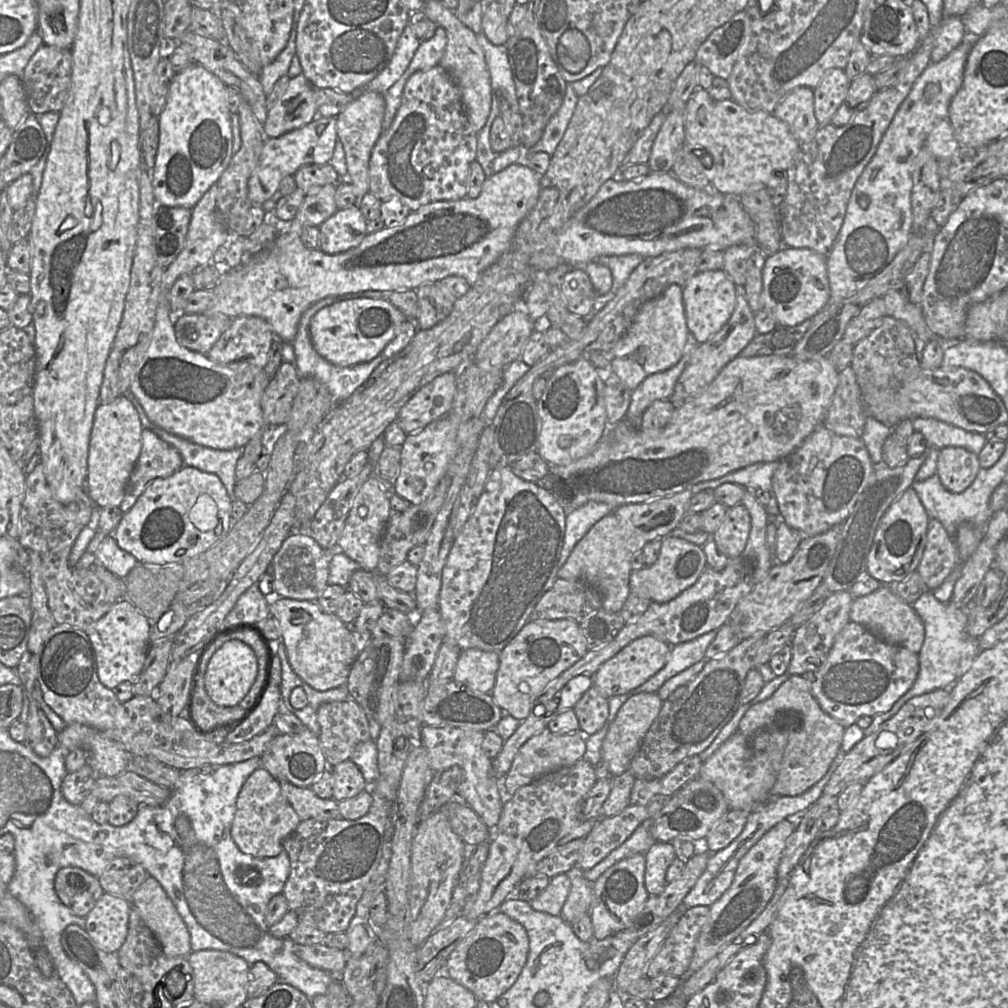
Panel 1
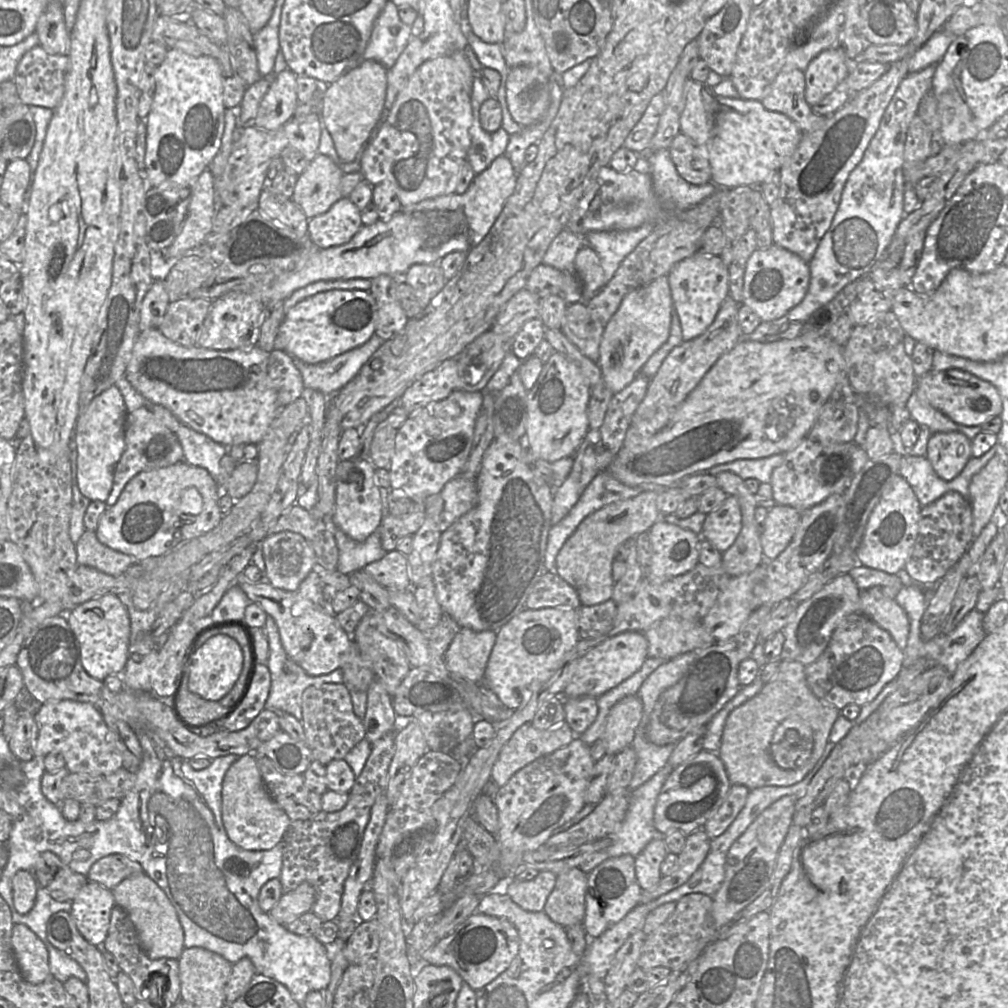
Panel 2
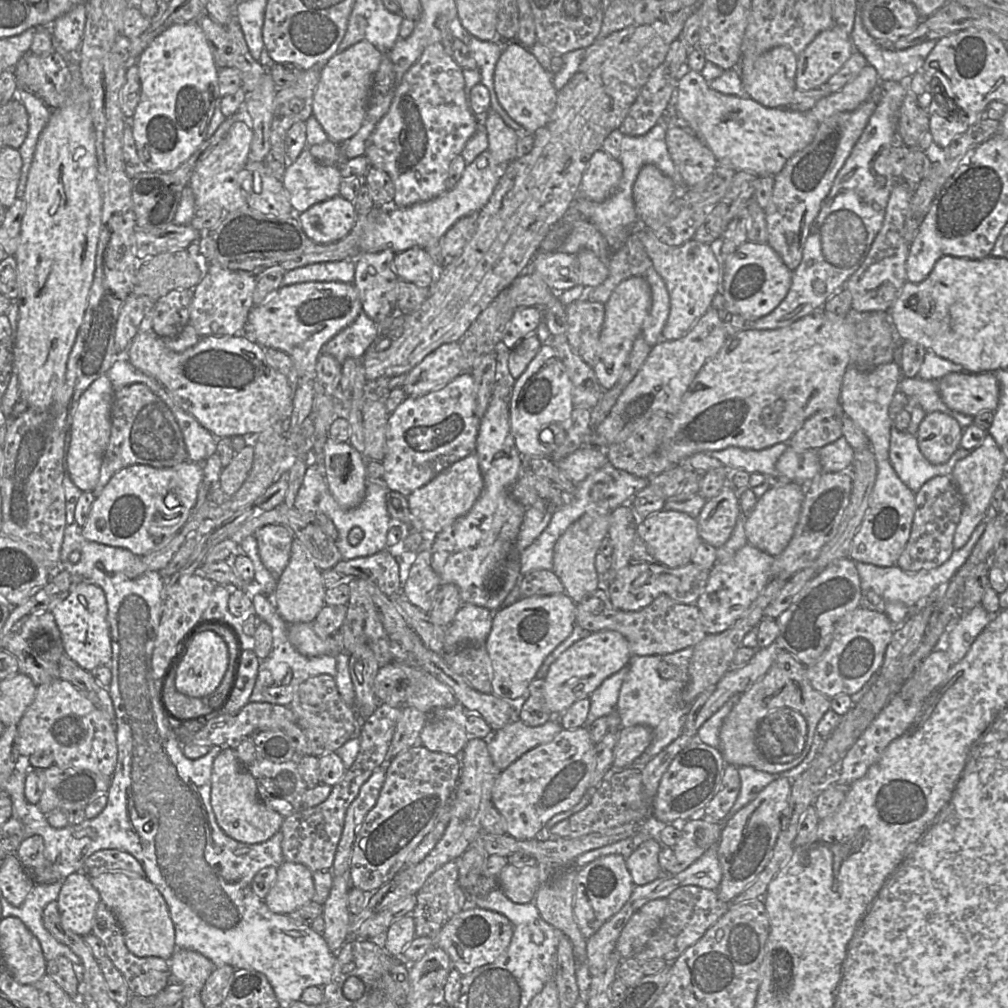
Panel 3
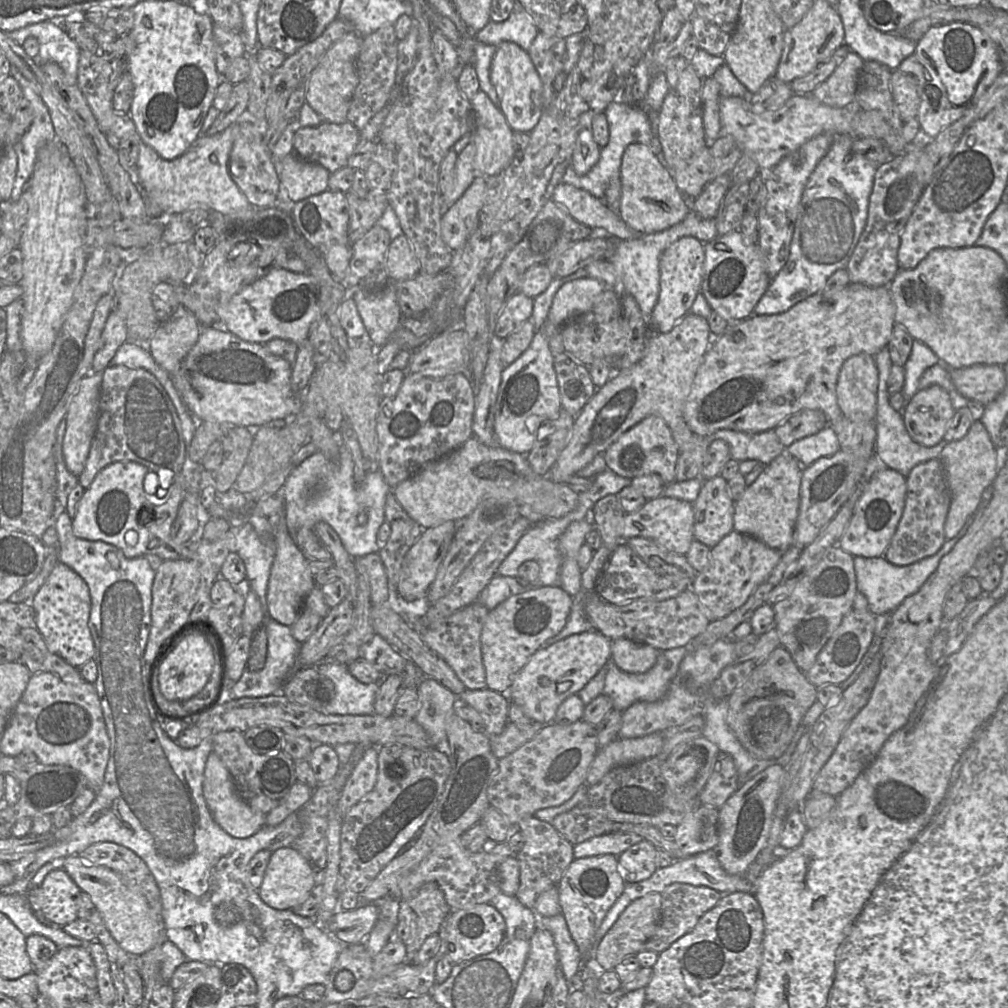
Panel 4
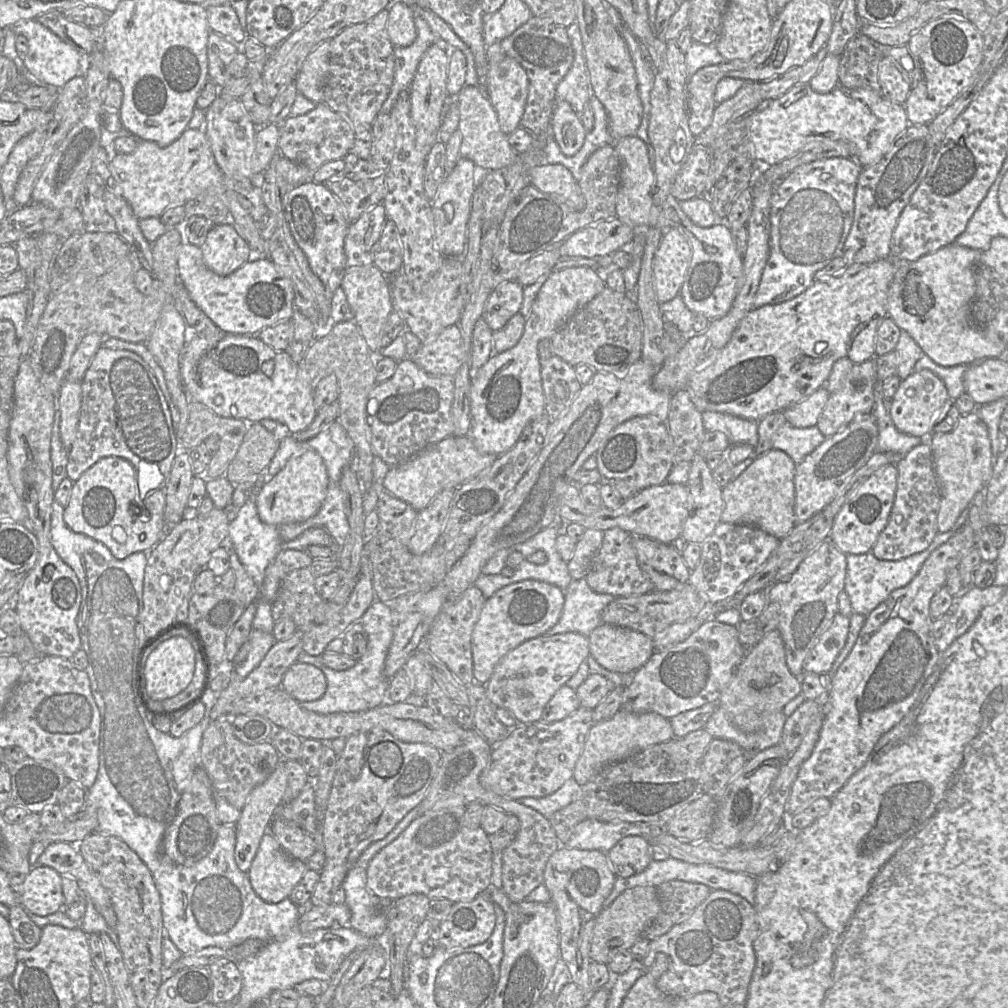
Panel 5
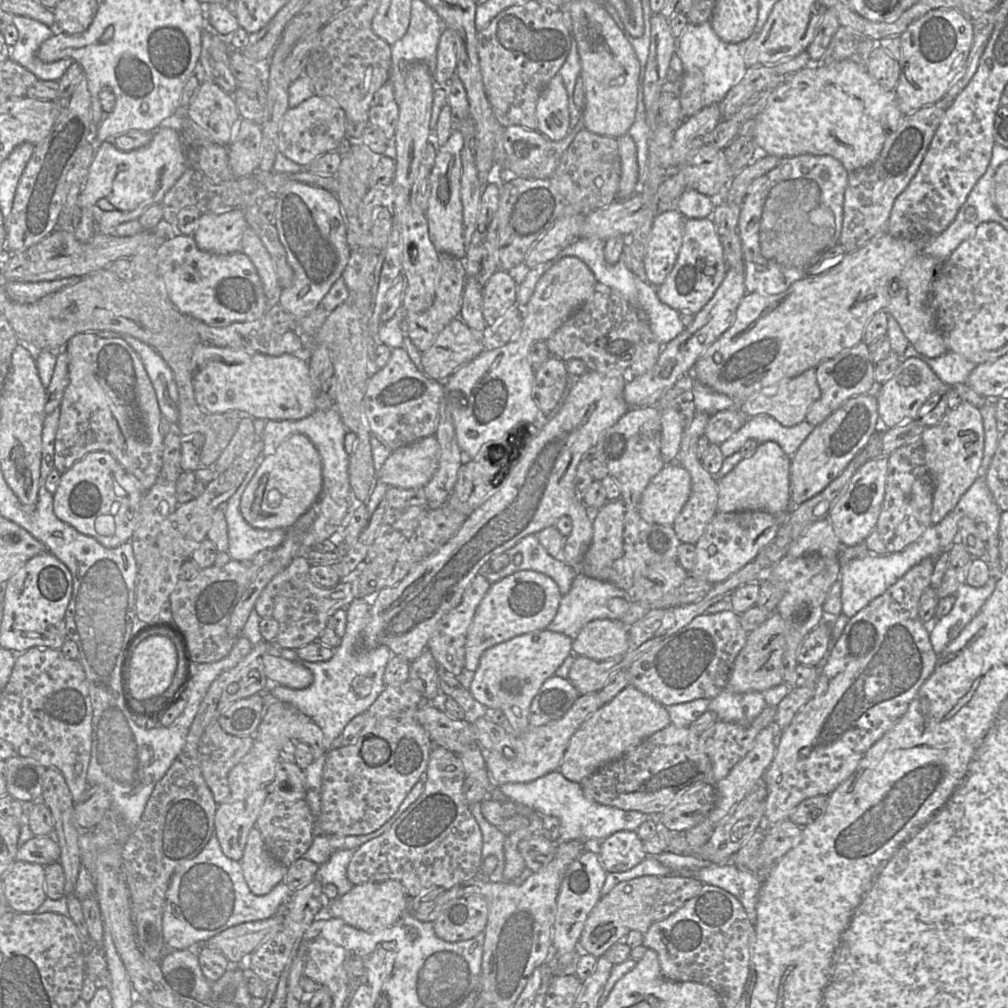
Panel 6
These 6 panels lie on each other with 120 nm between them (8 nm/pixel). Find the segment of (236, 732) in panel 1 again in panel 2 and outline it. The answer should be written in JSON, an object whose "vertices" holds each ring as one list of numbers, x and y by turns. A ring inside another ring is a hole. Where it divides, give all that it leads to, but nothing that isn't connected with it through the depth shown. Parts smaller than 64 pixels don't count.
{"vertices":[[257,663,252,669,240,705,234,712,221,719,217,726,227,731,245,729,266,708,270,687,270,671,266,665]]}

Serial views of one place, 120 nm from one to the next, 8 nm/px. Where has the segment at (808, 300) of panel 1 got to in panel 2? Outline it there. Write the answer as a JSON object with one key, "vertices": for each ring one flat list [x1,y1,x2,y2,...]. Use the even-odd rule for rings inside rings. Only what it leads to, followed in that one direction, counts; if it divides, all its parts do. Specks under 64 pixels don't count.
{"vertices":[[774,243,767,248,758,248,746,263,742,305,751,308,762,321,778,319,802,301,808,290,809,282,809,264,801,257]]}

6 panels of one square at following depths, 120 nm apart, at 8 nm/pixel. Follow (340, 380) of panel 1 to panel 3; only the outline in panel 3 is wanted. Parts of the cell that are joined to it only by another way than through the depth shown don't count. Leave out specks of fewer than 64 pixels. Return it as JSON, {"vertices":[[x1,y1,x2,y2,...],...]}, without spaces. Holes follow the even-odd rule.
{"vertices":[[362,311,350,326,324,346,324,352,333,356,340,364,347,358,360,359,378,334,377,324]]}

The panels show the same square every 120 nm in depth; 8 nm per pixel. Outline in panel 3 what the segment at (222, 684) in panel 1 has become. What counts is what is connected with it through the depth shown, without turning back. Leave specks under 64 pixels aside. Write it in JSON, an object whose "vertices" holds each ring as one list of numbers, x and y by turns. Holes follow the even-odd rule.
{"vertices":[[210,631,198,634,191,642,184,658,175,671,175,687,178,692,196,698,209,699,219,691,229,664,228,644,221,636]]}

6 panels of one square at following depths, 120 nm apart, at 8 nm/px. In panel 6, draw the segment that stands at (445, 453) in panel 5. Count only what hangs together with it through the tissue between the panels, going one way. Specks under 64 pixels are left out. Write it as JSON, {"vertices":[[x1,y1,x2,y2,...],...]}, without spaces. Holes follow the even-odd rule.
{"vertices":[[429,436,392,451,377,474,389,487,423,488,439,465,440,447,435,436]]}

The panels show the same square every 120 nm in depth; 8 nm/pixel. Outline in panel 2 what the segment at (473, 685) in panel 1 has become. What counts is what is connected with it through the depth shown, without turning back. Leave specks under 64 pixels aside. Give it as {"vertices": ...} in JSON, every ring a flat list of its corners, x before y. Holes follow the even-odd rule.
{"vertices":[[461,628,444,655,450,674,480,684,495,641,494,631,475,632]]}

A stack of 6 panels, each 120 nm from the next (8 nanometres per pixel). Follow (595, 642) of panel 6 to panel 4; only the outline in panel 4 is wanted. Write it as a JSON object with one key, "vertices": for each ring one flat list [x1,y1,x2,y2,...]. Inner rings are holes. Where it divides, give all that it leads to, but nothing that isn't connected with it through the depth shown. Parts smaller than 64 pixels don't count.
{"vertices":[[611,640,611,660,622,671,638,674,651,669,657,662,660,651,656,648,630,640]]}

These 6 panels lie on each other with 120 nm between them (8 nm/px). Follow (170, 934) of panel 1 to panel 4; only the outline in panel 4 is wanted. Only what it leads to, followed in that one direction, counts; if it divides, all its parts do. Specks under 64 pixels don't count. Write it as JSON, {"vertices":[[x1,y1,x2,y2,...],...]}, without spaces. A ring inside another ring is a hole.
{"vertices":[[72,855,61,861,64,869,81,891,86,892,101,914,106,928,117,944,126,952,141,955,157,943,157,916,146,898,130,890,111,869,84,861,79,855]]}

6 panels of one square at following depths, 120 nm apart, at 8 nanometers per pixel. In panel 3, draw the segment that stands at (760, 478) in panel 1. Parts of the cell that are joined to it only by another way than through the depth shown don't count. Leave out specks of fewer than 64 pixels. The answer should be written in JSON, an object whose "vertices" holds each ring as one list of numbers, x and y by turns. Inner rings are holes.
{"vertices":[[781,442,762,450,728,447,718,451,707,451,721,461,728,470,742,469,748,473,760,473,766,480,773,480,776,463,788,449,789,443]]}

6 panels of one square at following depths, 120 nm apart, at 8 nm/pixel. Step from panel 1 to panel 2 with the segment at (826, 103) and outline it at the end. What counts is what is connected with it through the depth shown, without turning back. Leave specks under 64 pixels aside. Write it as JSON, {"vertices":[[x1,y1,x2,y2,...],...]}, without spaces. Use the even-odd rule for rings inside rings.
{"vertices":[[841,48,823,50,805,70,805,100,810,107,819,103,842,83,851,67,851,61]]}

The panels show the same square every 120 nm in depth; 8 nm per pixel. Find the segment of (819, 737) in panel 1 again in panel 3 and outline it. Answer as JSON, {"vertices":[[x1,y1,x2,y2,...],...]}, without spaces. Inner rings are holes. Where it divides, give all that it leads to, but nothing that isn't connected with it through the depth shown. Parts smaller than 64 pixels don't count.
{"vertices":[[780,650,770,669,757,682,740,694,720,730,720,751,726,764,736,767,750,766,770,774,781,774,801,764,812,745,817,726,824,714,831,709,830,699,811,685,806,667,791,653],[790,708,799,712,807,721,808,733,802,753,792,762,777,764,766,759,759,749,756,737,760,722,772,711]]}

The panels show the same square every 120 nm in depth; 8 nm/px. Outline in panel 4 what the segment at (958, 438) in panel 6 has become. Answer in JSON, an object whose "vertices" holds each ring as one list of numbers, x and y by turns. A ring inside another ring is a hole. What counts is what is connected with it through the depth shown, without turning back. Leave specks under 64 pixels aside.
{"vertices":[[974,421,962,439,946,443,938,460,951,494,944,532,946,539,952,539,960,532,967,519,977,511,983,491,992,485,999,469,1005,465,1006,454,997,451,982,422]]}

